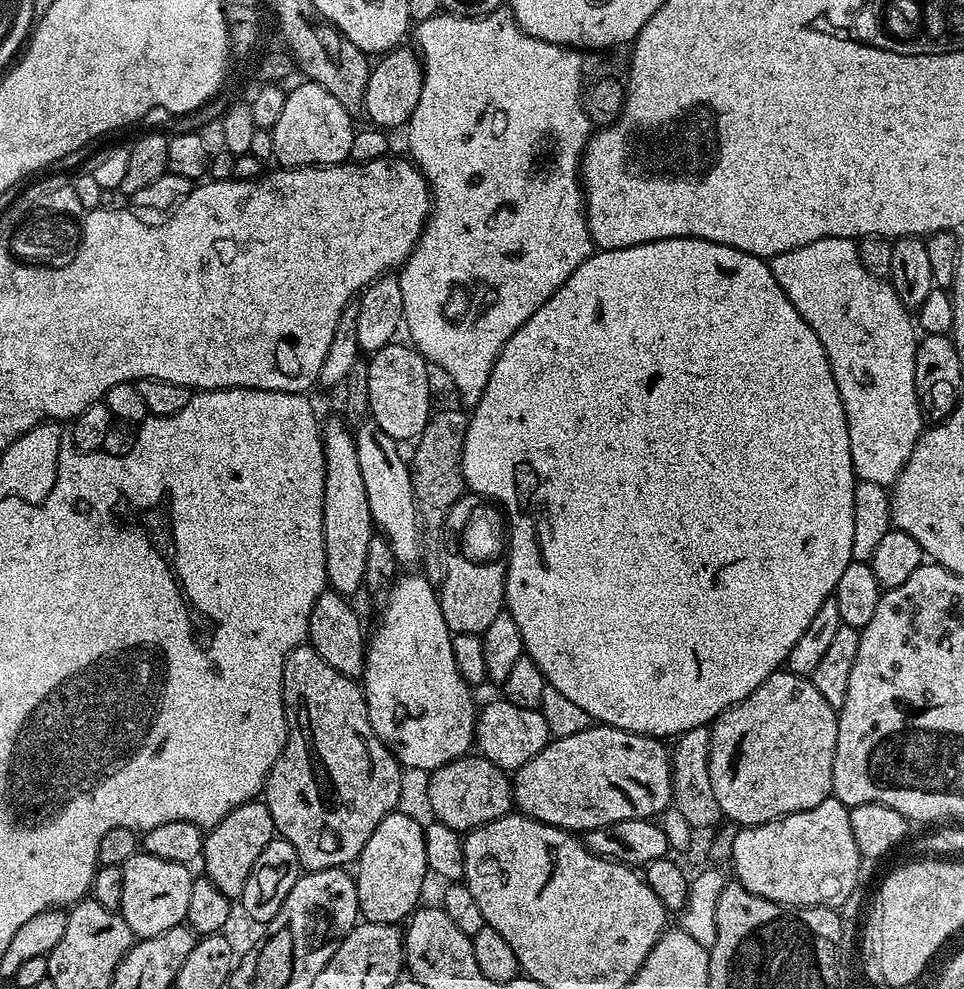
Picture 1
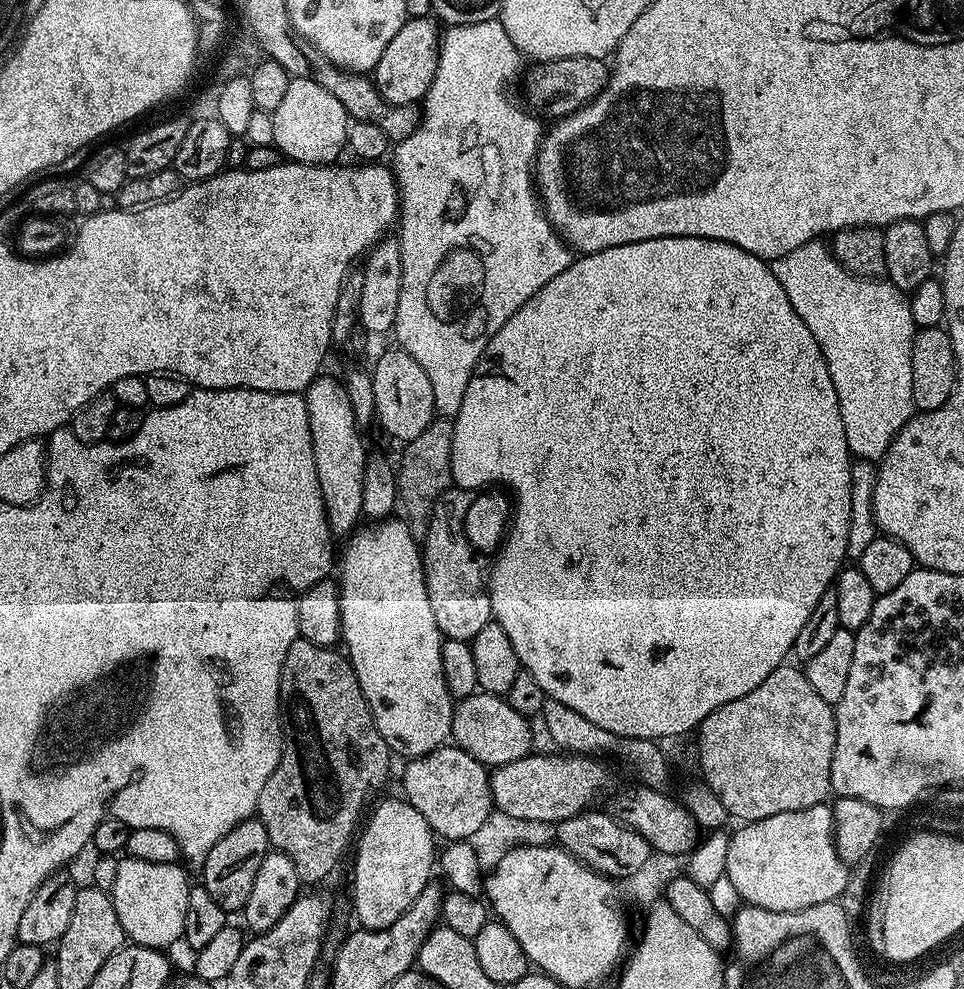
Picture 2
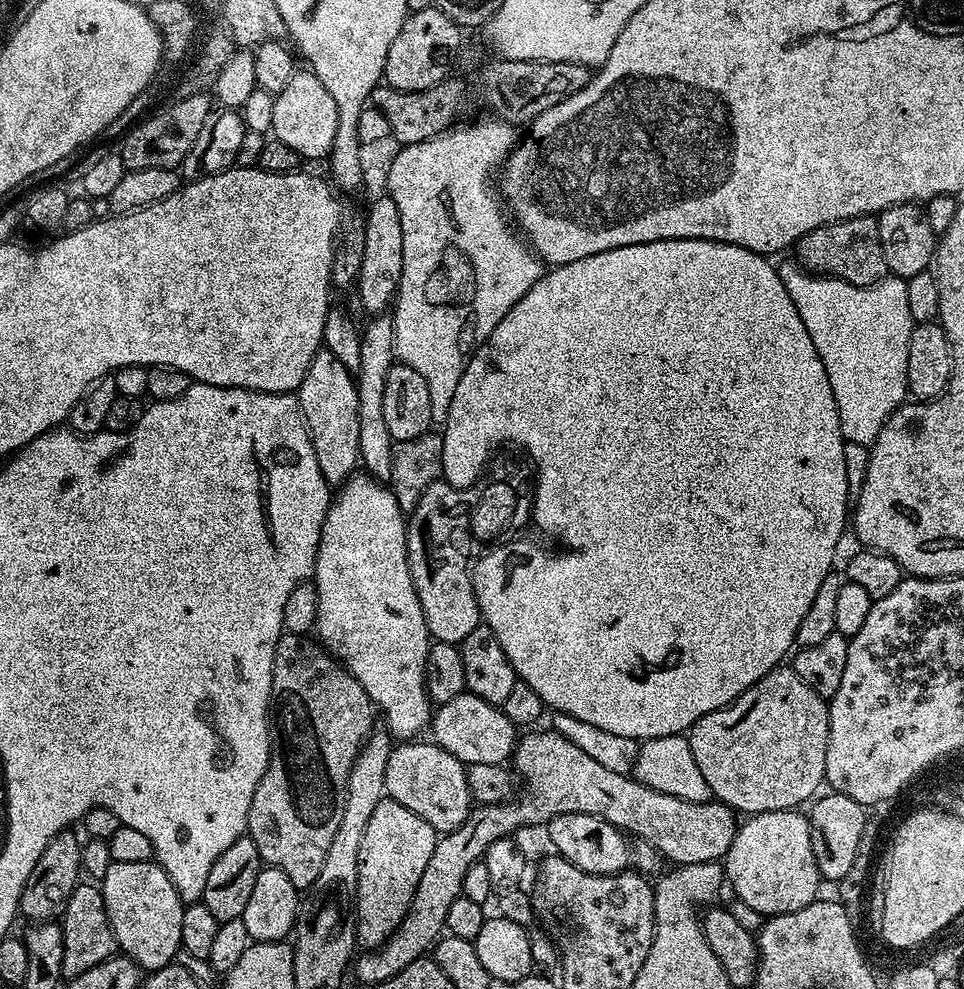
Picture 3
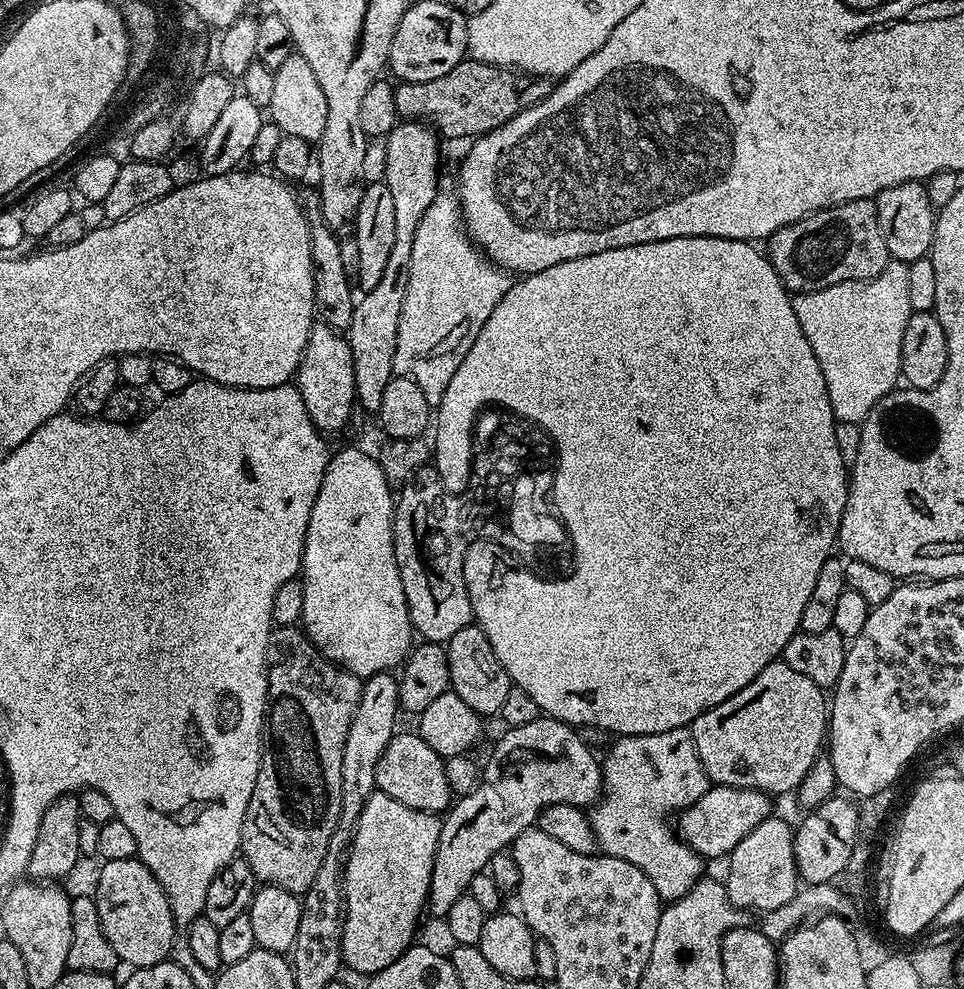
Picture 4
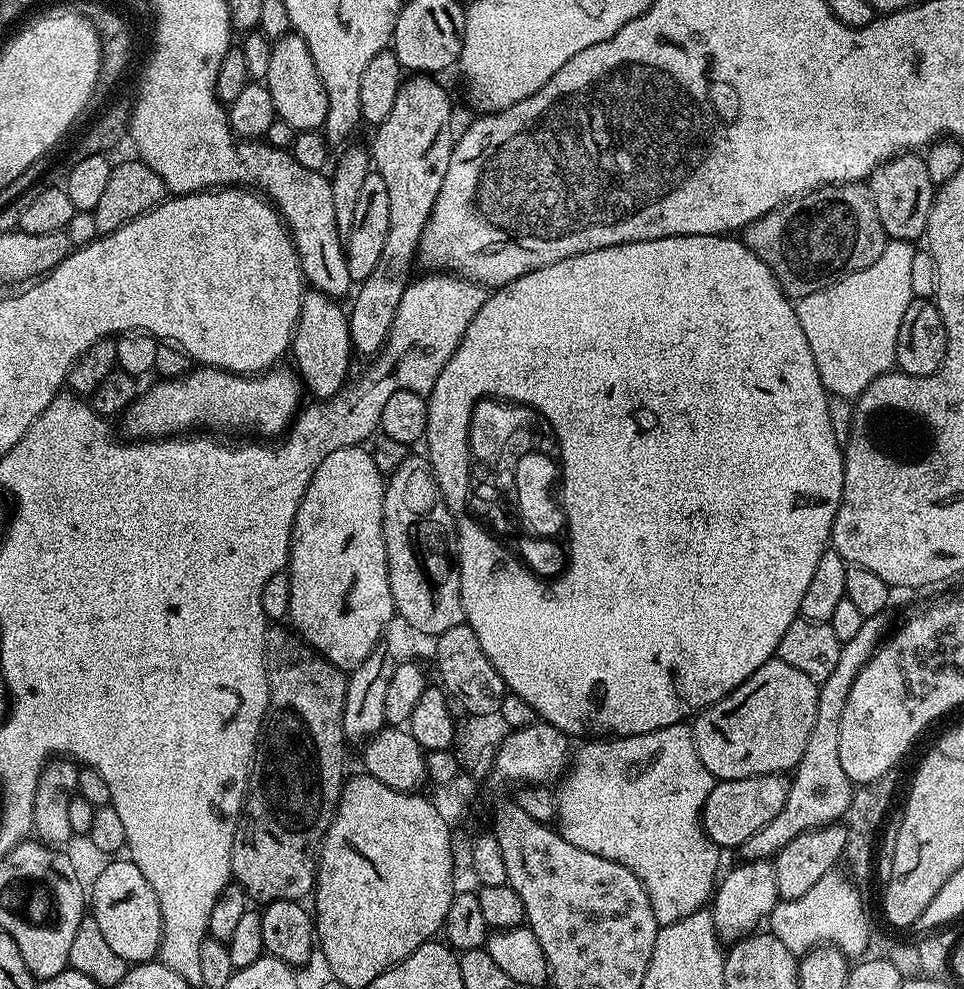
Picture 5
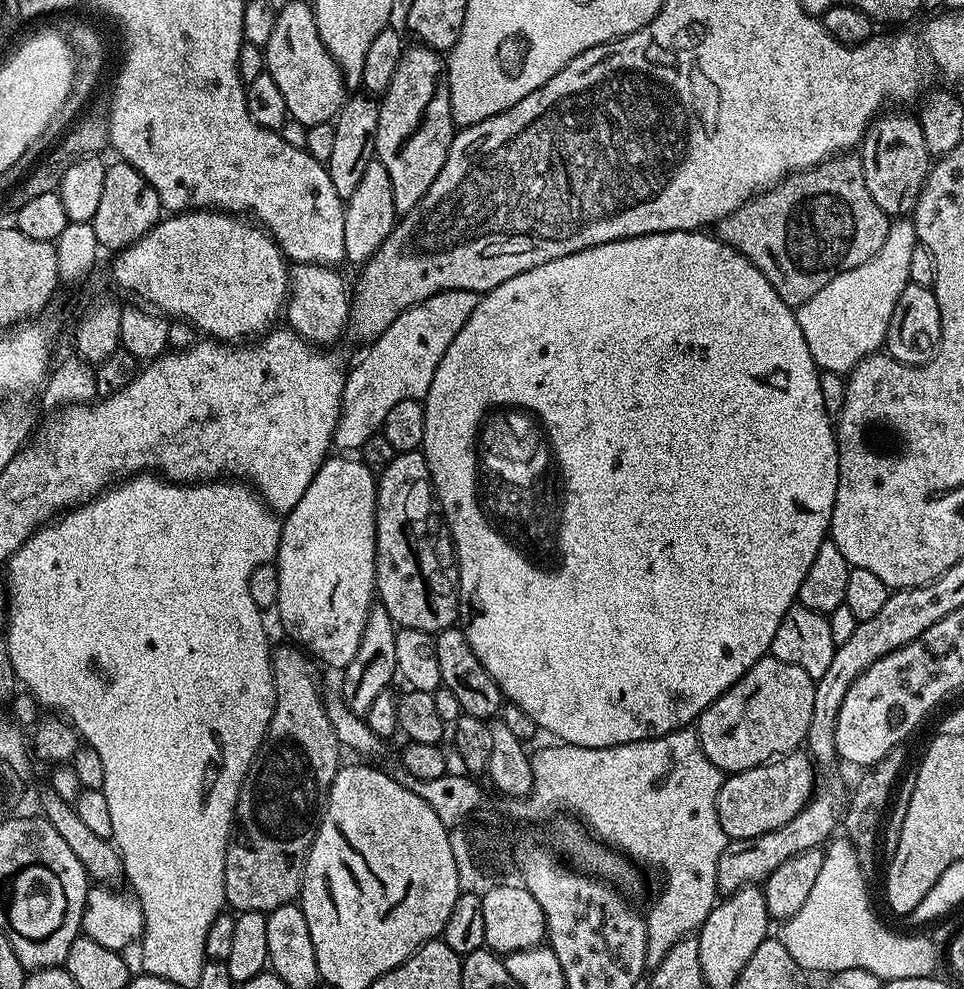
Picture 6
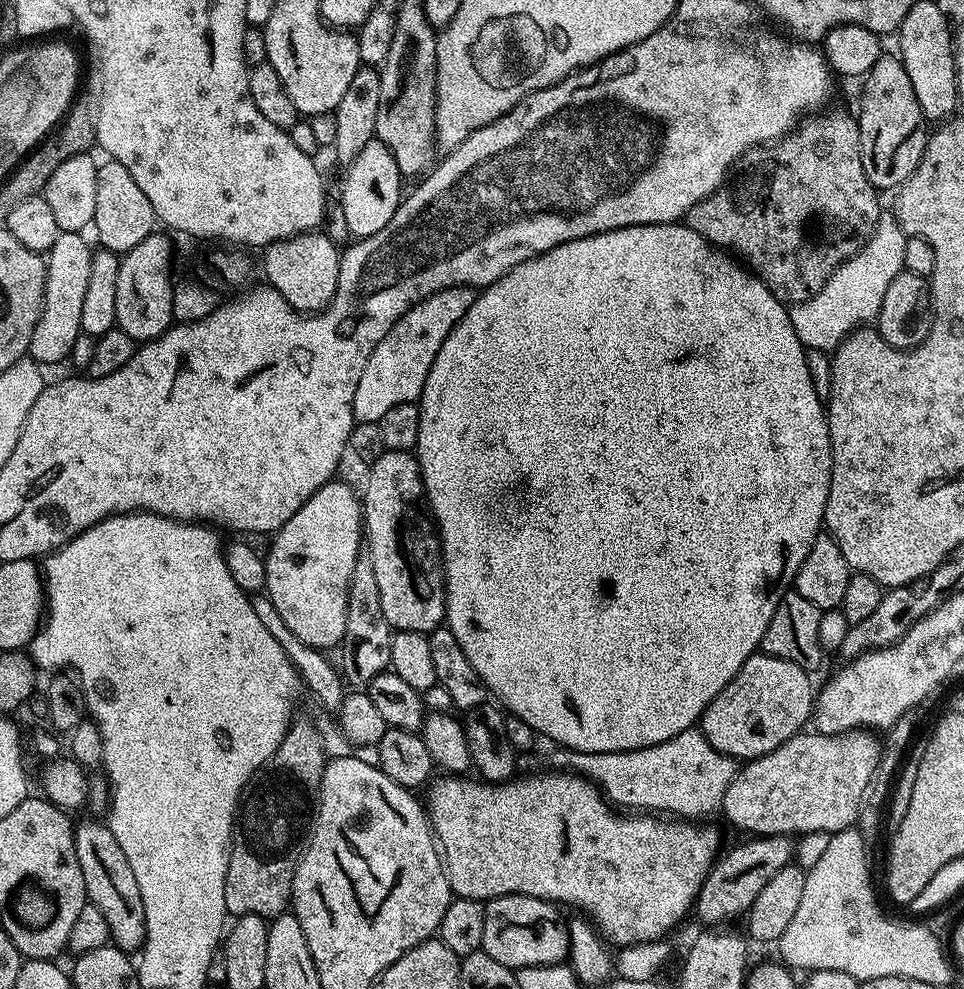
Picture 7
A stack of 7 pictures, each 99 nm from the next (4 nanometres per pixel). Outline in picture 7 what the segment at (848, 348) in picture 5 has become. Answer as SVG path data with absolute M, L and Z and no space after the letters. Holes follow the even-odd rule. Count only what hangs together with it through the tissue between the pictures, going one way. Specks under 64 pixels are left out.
M888 210L881 211L872 237L858 250L858 254L851 256L810 298L801 304L791 305L788 317L794 326L794 334L798 334L801 345L805 349L813 348L819 352L833 353L851 332L871 325L882 310L882 298L890 282L898 278L900 272L905 271L906 242L909 235L899 219L892 216Z

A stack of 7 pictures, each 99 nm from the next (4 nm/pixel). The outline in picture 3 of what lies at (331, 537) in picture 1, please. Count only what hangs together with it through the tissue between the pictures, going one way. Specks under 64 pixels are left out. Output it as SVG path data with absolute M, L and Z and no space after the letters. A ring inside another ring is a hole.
M321 350L317 352L314 362L310 362L310 370L306 370L306 378L302 378L298 399L314 446L316 465L322 470L322 478L330 486L339 486L354 475L361 463L358 446L358 390L353 373L348 372L346 366L342 366L342 362L334 358L334 354Z

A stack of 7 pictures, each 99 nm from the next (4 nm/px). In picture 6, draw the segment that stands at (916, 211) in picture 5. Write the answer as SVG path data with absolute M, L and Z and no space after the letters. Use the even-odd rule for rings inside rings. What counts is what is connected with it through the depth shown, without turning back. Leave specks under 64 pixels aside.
M888 112L876 117L864 134L862 143L858 148L858 155L864 167L866 190L870 190L870 198L878 202L878 206L890 218L904 218L916 206L916 200L928 181L930 171L930 157L926 150L926 138L922 138L922 126L915 115L908 112Z

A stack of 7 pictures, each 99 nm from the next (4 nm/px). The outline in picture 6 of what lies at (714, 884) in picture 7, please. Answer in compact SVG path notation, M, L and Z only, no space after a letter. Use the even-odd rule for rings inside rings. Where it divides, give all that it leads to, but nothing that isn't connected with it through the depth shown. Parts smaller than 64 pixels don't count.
M817 775L812 799L804 805L799 814L790 818L790 822L786 822L786 826L770 830L770 834L758 834L758 838L728 841L726 850L722 850L722 858L718 858L717 889L727 894L737 892L740 888L763 885L768 876L774 874L778 866L782 866L782 862L831 841L834 836L832 831L841 827L848 804L849 793L846 788L844 790L844 784L838 777Z

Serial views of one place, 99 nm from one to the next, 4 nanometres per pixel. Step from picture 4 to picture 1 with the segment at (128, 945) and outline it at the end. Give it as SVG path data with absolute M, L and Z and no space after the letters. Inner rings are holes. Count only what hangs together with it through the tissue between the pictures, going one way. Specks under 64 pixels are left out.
M140 850L122 865L122 902L119 913L130 926L133 937L145 940L166 934L174 926L185 923L190 906L190 886L194 879L189 865L166 862Z

